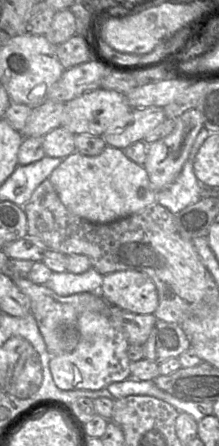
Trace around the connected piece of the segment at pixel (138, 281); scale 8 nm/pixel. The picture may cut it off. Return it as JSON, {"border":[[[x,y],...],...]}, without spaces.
{"border":[[[134,270],[104,275],[99,290],[111,305],[135,314],[154,314],[158,307],[158,293],[152,279]]]}

